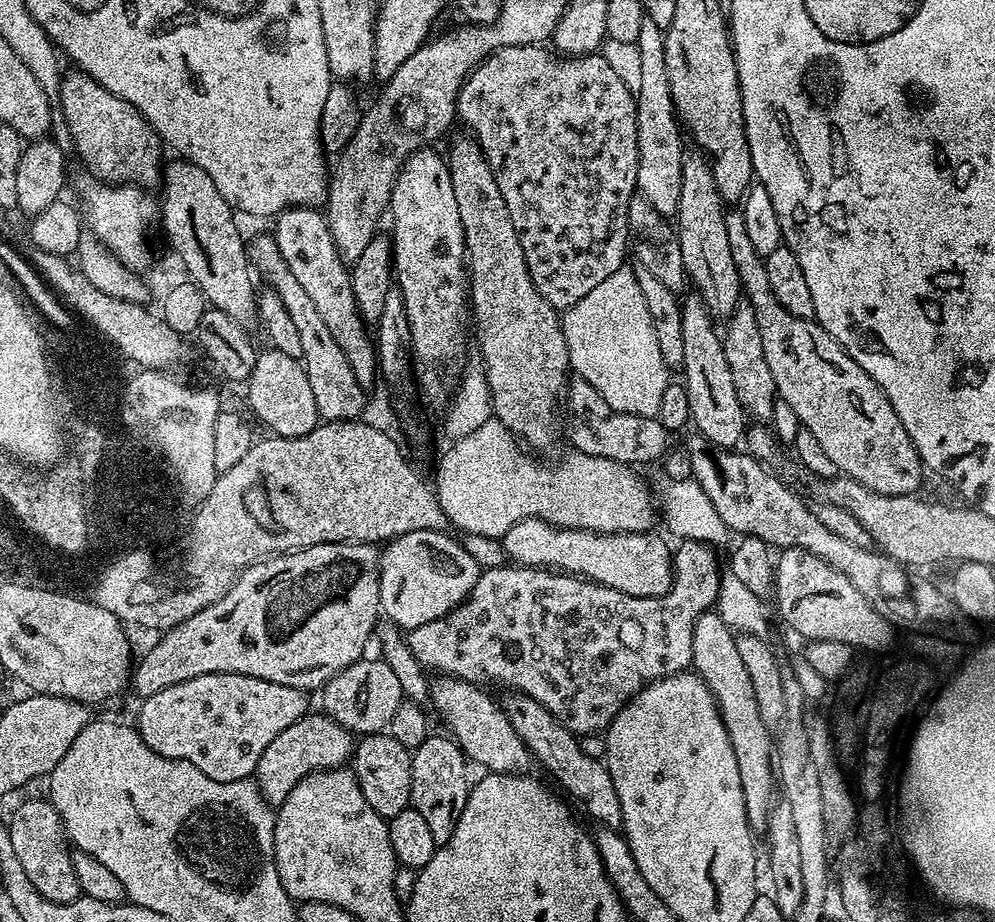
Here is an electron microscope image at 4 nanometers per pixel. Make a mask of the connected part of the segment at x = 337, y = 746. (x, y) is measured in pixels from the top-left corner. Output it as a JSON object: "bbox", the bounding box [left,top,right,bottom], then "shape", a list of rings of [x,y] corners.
{"bbox":[254,714,354,806],"shape":[[[306,714],[298,722],[286,726],[258,758],[254,779],[262,798],[267,804],[279,806],[298,786],[303,776],[312,772],[324,772],[327,768],[339,768],[349,763],[354,752],[353,733],[347,732],[342,725],[323,714]]]}

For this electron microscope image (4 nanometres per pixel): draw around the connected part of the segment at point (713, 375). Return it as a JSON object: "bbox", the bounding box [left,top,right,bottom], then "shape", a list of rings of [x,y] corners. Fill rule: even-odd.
{"bbox":[680,294,746,450],"shape":[[[695,294],[685,295],[680,308],[684,341],[682,383],[690,398],[691,427],[710,443],[729,450],[735,449],[746,436],[746,413],[742,402],[738,402],[738,390],[734,390],[734,378],[726,362],[724,341],[718,328],[716,332],[717,321],[708,312],[702,298]]]}

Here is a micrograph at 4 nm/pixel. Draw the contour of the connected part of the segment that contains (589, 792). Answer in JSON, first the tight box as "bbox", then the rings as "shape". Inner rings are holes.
{"bbox":[500,692,622,829],"shape":[[[521,692],[505,693],[500,705],[510,720],[514,732],[522,738],[535,761],[552,774],[553,778],[582,806],[583,810],[603,827],[621,829],[622,810],[615,793],[614,782],[610,779],[607,765],[599,758],[584,753],[579,737],[569,731],[560,720],[540,702],[534,701]]]}

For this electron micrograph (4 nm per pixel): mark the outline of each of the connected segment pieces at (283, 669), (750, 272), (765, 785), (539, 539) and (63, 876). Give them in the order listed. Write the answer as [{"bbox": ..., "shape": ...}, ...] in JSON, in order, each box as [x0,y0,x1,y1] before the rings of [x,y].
[{"bbox":[130,542,380,698],"shape":[[[363,542],[319,544],[309,548],[300,548],[296,552],[282,552],[278,556],[269,556],[251,564],[230,588],[218,598],[218,602],[206,606],[206,610],[198,610],[198,614],[194,614],[194,618],[186,618],[186,622],[167,629],[161,635],[164,637],[141,660],[139,657],[138,663],[132,670],[130,688],[131,691],[137,692],[137,697],[143,698],[158,694],[158,690],[166,690],[166,686],[178,686],[178,682],[186,682],[190,678],[198,678],[202,674],[229,672],[230,674],[246,674],[254,678],[262,678],[266,682],[278,682],[282,686],[290,686],[291,688],[303,688],[305,690],[316,688],[316,690],[320,690],[334,674],[338,674],[343,668],[350,666],[354,661],[365,655],[364,647],[367,646],[368,639],[373,639],[374,627],[377,625],[376,616],[379,617],[380,615],[380,570],[377,545]]]},{"bbox":[724,207,926,496],"shape":[[[729,207],[724,217],[742,296],[758,318],[762,350],[766,353],[770,374],[774,374],[777,397],[794,410],[801,428],[810,430],[810,434],[818,438],[837,473],[862,482],[880,494],[911,496],[919,493],[920,479],[926,476],[926,469],[920,463],[914,442],[910,442],[910,434],[906,434],[906,426],[902,426],[902,418],[894,414],[890,398],[886,398],[878,382],[850,358],[821,324],[815,319],[798,318],[784,309],[782,302],[774,298],[774,290],[770,290],[764,257],[750,243],[739,207]]]},{"bbox":[692,610,774,834],"shape":[[[715,610],[703,612],[694,626],[692,663],[697,676],[701,676],[715,698],[730,746],[734,746],[734,762],[738,762],[738,778],[746,806],[748,828],[754,834],[768,831],[768,811],[774,803],[774,736],[758,714],[758,698],[754,698],[754,682],[746,674],[746,665],[738,655],[737,633],[722,622]]]},{"bbox":[500,519,672,597],"shape":[[[523,519],[500,538],[505,557],[521,567],[543,567],[579,575],[632,597],[660,597],[672,585],[671,545],[654,530],[592,532],[558,528],[542,519]]]},{"bbox":[6,798,82,904],"shape":[[[24,798],[16,807],[11,809],[10,813],[12,813],[12,817],[7,817],[6,820],[10,842],[14,845],[14,854],[18,854],[18,862],[22,866],[26,878],[30,878],[30,882],[34,882],[34,890],[38,890],[38,894],[42,894],[50,902],[65,904],[77,900],[82,894],[80,883],[72,865],[71,855],[67,851],[64,853],[64,844],[66,848],[64,825],[60,823],[60,815],[54,810],[52,803],[44,798],[41,800]]]}]

